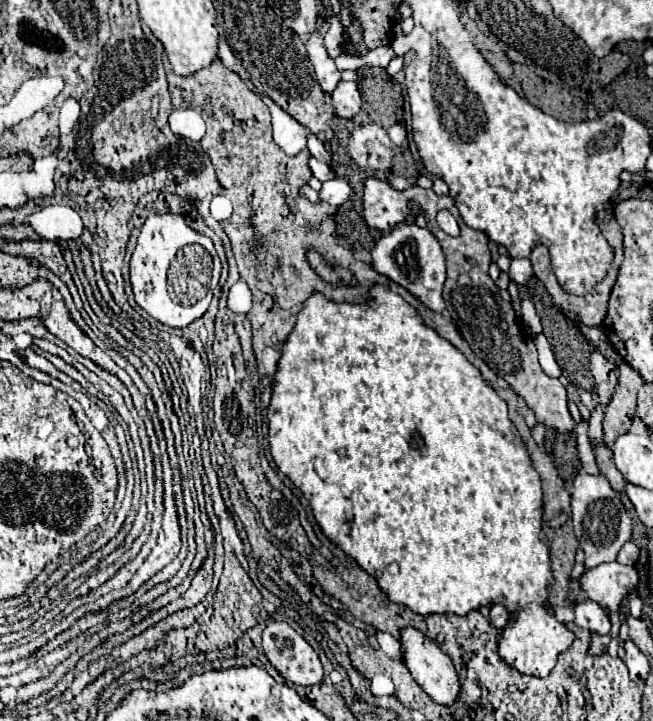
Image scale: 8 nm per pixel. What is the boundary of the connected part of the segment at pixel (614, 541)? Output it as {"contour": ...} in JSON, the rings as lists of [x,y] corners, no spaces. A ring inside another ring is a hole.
{"contour":[[[579,472],[573,482],[571,508],[573,508],[575,536],[585,552],[585,570],[591,570],[603,562],[613,562],[621,546],[631,538],[631,518],[627,516],[619,500],[619,492],[611,488],[611,484],[603,474],[591,476]]]}

